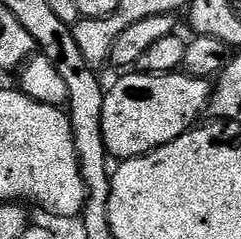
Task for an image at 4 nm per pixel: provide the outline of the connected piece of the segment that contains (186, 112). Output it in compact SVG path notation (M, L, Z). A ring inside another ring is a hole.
M185 73L123 75L126 76L114 88L106 91L102 118L106 154L115 160L135 159L160 149L191 130L201 120L198 118L207 114L212 94L209 79L197 79Z

